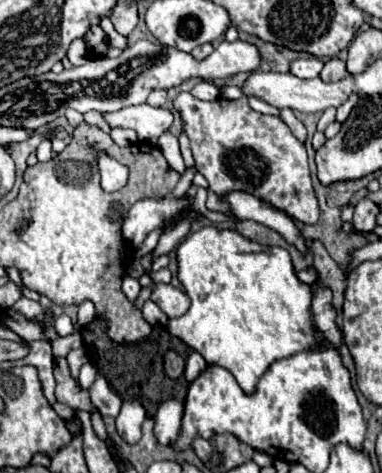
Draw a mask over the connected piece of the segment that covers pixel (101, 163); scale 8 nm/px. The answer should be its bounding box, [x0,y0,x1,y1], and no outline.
[96,151,128,191]

